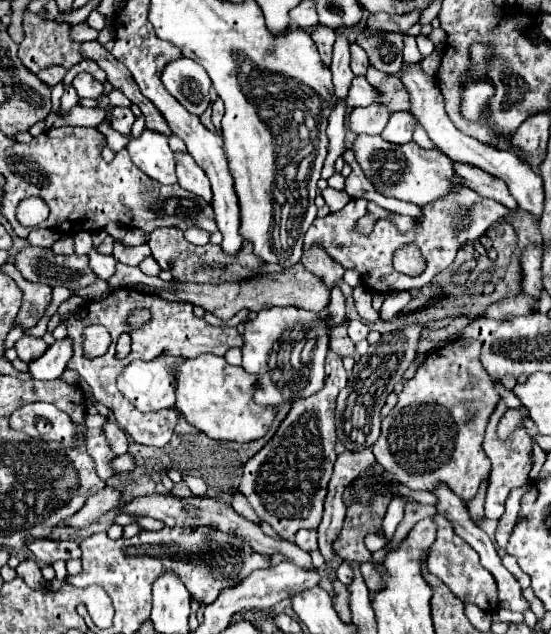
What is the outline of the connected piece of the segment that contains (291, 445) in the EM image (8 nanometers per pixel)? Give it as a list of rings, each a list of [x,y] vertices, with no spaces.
[[[328,352],[324,388],[308,398],[298,398],[274,438],[244,466],[240,492],[282,538],[286,538],[286,532],[296,532],[296,528],[318,528],[322,520],[326,488],[336,462],[334,406],[346,378],[342,356]]]

